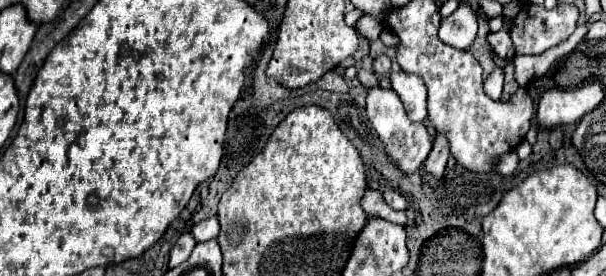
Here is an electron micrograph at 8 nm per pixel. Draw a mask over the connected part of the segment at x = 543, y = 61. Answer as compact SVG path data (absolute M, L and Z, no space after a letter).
M577 27L571 35L571 39L563 41L561 45L541 53L541 55L525 55L525 57L513 57L513 65L515 65L515 79L521 87L525 87L531 79L541 77L545 73L549 73L549 69L553 67L553 63L569 53L573 53L579 45L579 41L585 37L587 27Z

